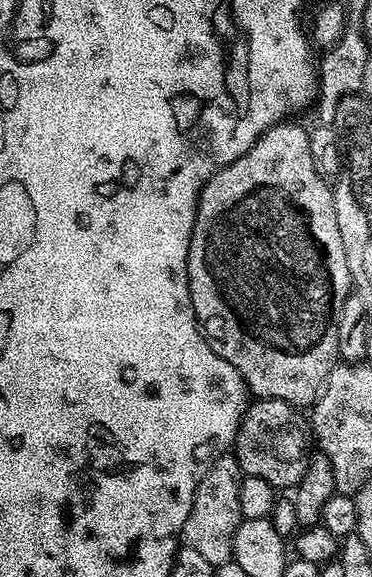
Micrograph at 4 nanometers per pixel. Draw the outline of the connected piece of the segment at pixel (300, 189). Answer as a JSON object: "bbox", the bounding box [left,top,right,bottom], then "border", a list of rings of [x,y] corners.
{"bbox":[187,120,352,408],"border":[[[284,120],[275,126],[268,128],[265,133],[257,139],[249,148],[249,152],[245,152],[237,160],[230,162],[228,166],[223,166],[220,170],[215,171],[210,178],[203,184],[203,189],[199,192],[199,203],[197,204],[197,212],[193,220],[193,228],[191,229],[191,239],[189,240],[189,252],[187,253],[187,283],[189,284],[189,296],[191,297],[191,307],[195,313],[195,320],[200,330],[203,332],[203,339],[209,344],[209,348],[213,348],[213,352],[217,352],[217,356],[221,356],[221,360],[225,360],[229,364],[233,364],[233,368],[237,368],[237,372],[243,377],[243,383],[248,391],[256,399],[272,398],[273,400],[285,400],[290,406],[296,408],[310,407],[315,399],[319,396],[319,391],[323,389],[323,381],[329,376],[329,372],[337,364],[339,358],[339,349],[337,348],[337,320],[341,312],[341,304],[345,304],[348,294],[352,293],[351,273],[349,272],[349,264],[345,260],[345,244],[341,244],[341,228],[337,228],[337,212],[335,211],[335,195],[332,187],[329,185],[328,179],[317,176],[317,168],[313,168],[313,156],[309,152],[309,133],[306,129],[302,130],[297,123],[292,120]]]}

